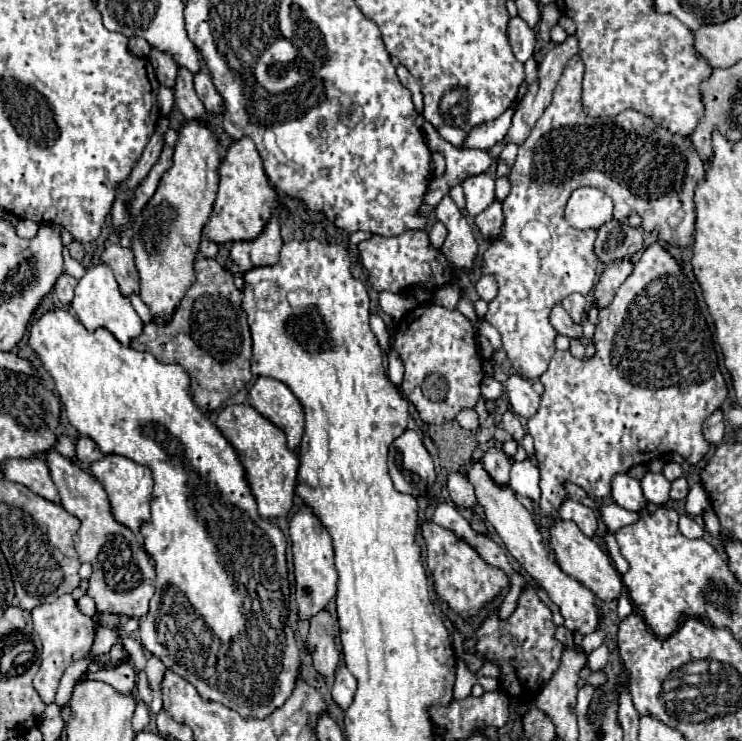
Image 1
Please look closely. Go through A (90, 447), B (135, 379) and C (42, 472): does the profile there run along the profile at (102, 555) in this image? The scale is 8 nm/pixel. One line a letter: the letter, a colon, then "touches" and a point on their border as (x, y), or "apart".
A: touches (81, 467)
B: touches (154, 579)
C: touches (52, 480)

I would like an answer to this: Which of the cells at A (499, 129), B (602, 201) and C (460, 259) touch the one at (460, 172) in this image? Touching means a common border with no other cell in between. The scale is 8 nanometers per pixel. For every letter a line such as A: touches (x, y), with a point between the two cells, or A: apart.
A: touches (475, 148)
B: apart
C: touches (440, 200)

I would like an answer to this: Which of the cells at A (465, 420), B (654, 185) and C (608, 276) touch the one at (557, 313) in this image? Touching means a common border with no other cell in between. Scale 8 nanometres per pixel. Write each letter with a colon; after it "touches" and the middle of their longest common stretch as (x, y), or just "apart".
A: apart
B: touches (549, 319)
C: apart

